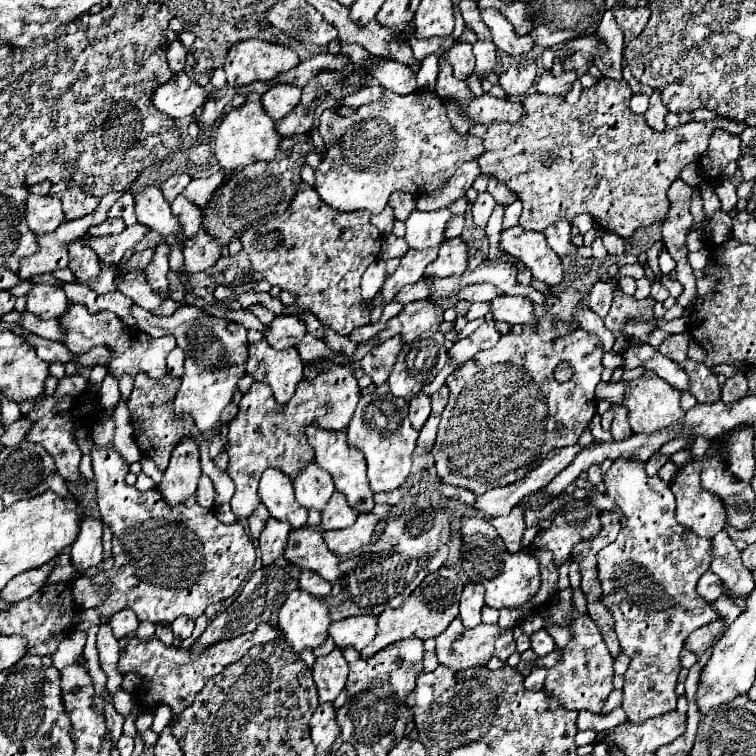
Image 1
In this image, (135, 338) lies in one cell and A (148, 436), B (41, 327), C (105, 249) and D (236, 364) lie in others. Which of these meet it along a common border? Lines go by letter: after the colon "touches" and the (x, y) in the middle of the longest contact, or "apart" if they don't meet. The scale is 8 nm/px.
A: touches (149, 375)
B: touches (61, 328)
C: apart
D: touches (158, 336)

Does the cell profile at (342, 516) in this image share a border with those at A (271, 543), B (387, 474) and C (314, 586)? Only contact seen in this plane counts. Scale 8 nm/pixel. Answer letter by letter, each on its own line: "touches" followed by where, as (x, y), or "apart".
A: apart
B: apart
C: apart

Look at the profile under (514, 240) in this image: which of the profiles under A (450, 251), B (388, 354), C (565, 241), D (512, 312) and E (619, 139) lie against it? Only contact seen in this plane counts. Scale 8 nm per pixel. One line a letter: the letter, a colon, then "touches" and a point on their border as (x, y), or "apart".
A: apart
B: apart
C: touches (550, 246)
D: apart
E: touches (529, 229)

